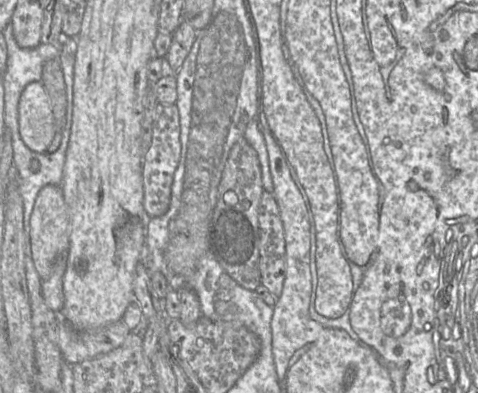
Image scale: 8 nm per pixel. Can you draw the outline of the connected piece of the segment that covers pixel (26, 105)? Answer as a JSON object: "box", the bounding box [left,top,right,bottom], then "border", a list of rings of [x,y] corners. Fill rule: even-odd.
{"box":[18,82,56,153],"border":[[[40,82],[29,83],[20,95],[18,129],[28,149],[46,153],[56,134],[56,128],[49,97]]]}

